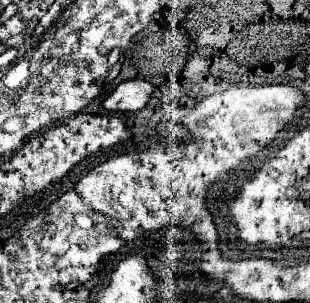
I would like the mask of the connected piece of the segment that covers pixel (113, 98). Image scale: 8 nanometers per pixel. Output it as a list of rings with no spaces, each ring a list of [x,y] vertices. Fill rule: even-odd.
[[[142,79],[122,81],[104,101],[106,111],[138,111],[142,109],[152,95],[152,85]]]

